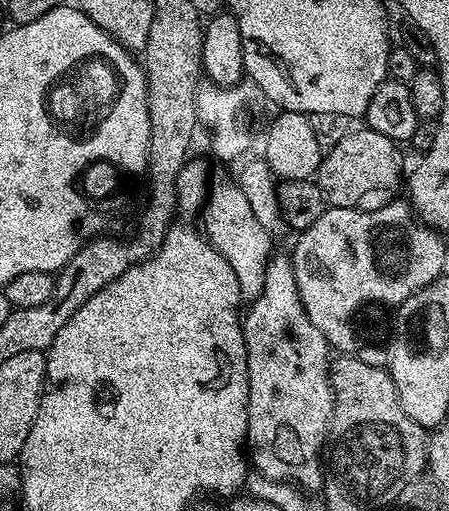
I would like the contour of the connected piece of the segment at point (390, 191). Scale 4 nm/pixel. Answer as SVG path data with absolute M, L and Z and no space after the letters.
M369 128L346 134L325 151L316 181L330 206L353 210L378 210L395 201L398 185L403 185L402 154L399 143Z

